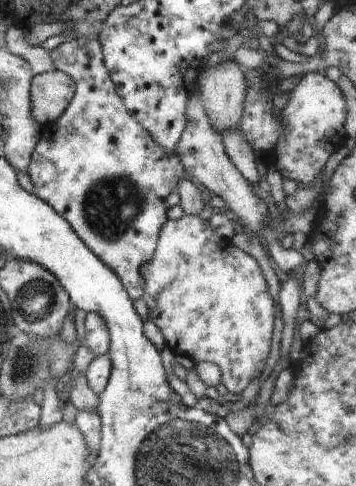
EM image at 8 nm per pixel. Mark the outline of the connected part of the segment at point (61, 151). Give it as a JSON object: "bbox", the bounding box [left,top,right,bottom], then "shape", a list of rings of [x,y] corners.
{"bbox":[26,37,186,299],"shape":[[[83,37],[80,39],[75,38],[58,45],[58,47],[49,49],[49,54],[55,69],[67,73],[75,80],[75,95],[67,111],[55,121],[56,127],[54,133],[52,133],[52,137],[48,137],[48,131],[44,131],[44,137],[40,138],[40,141],[38,141],[32,151],[30,163],[28,163],[28,169],[26,169],[33,186],[32,194],[47,202],[49,206],[52,206],[52,209],[63,214],[71,224],[72,229],[93,250],[96,257],[101,258],[120,277],[131,297],[140,299],[144,293],[144,277],[140,275],[140,267],[146,265],[154,257],[158,236],[164,224],[166,224],[166,203],[164,201],[174,191],[174,187],[178,185],[178,181],[183,179],[184,171],[186,170],[185,166],[180,155],[176,153],[176,149],[172,153],[168,153],[168,149],[164,149],[162,145],[159,145],[152,135],[136,121],[136,118],[128,113],[128,109],[124,107],[122,97],[118,97],[118,93],[116,93],[116,85],[112,83],[106,65],[104,65],[103,45],[97,37],[88,39],[84,39]]]}

